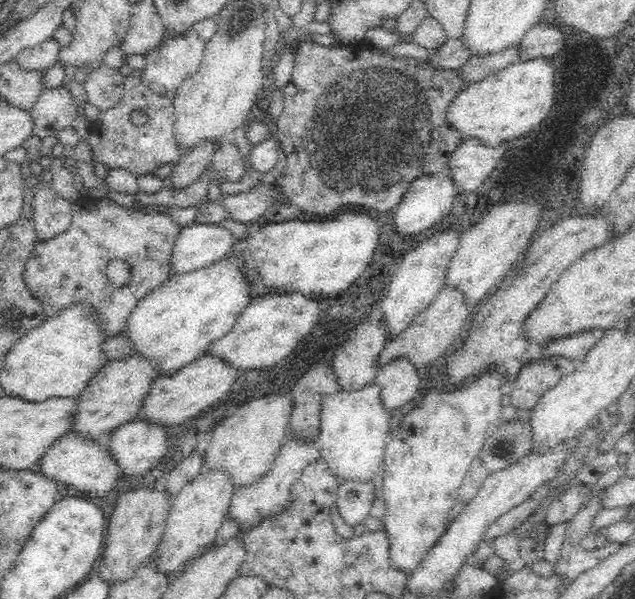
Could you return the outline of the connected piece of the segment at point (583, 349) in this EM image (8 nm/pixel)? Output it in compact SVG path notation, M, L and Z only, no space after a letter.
M591 329L585 332L574 334L571 338L565 338L559 342L549 344L543 351L542 356L556 354L572 358L578 362L582 361L589 349L601 340L603 329Z

